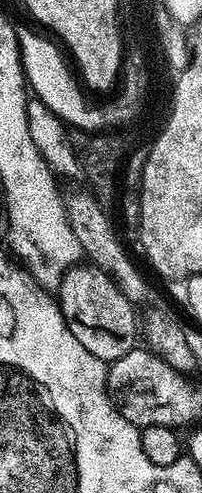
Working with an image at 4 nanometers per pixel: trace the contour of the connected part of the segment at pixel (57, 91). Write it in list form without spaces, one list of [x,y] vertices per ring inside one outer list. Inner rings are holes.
[[[23,27],[17,29],[21,66],[25,68],[25,79],[32,96],[38,101],[47,103],[47,107],[51,107],[51,111],[55,111],[59,119],[74,130],[81,131],[84,125],[97,126],[97,113],[93,113],[97,105],[85,98],[86,90],[79,84],[66,54],[59,48],[56,40],[48,41],[47,38],[40,37],[36,33],[38,32],[36,28],[33,29],[23,29]]]

